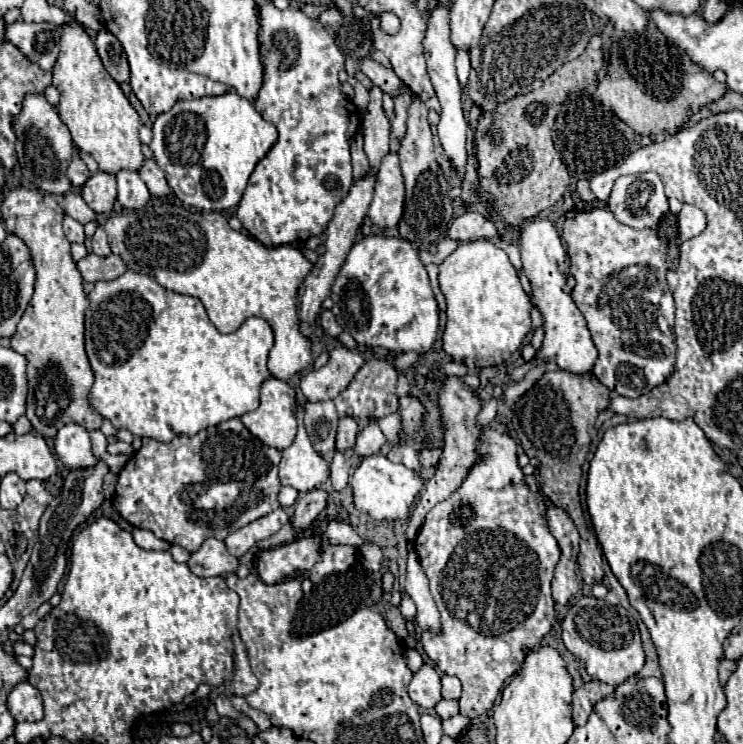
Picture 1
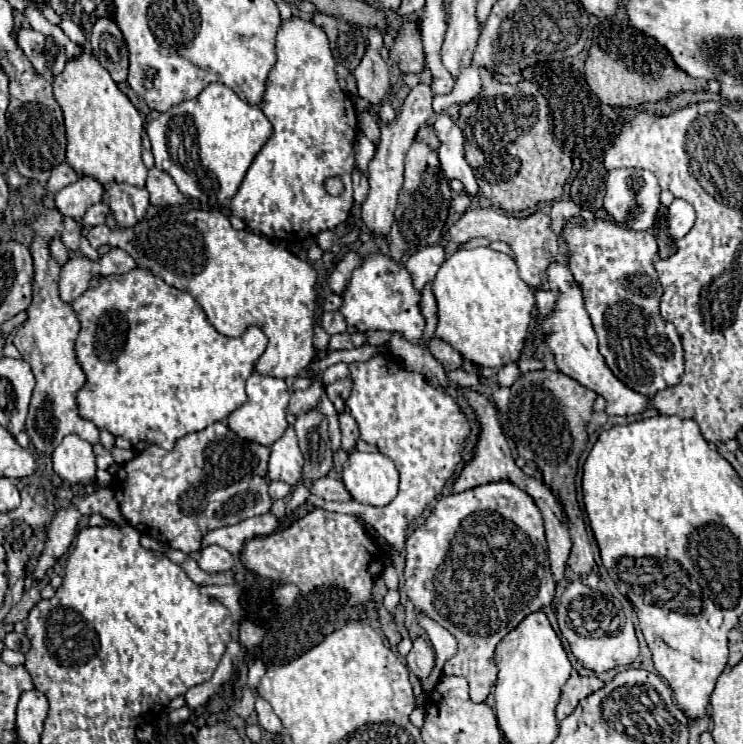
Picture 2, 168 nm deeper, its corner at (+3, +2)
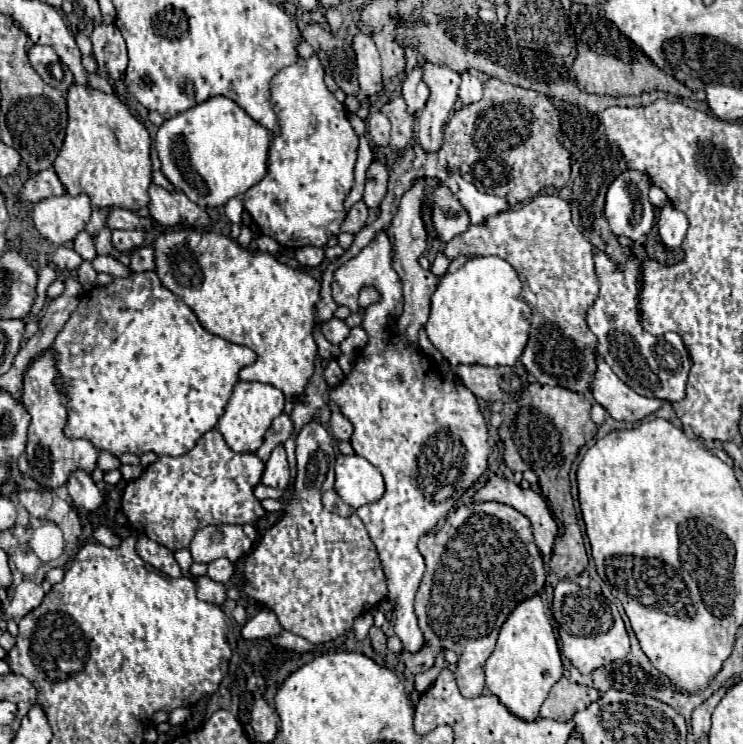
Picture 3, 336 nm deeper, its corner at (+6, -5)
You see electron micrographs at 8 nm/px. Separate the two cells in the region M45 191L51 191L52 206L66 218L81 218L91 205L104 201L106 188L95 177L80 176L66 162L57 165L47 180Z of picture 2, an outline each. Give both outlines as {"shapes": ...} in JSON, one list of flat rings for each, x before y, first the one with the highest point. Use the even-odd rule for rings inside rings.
{"shapes":[[[66,162,57,165,53,172,51,172,51,178,47,180,45,191,51,191,50,195,57,194,59,190,63,189,63,187,67,187,70,183,75,183,79,176,75,170,71,168,69,164]],[[88,175,79,176,75,183,70,183,52,195,52,199,55,199,52,206,60,212,60,215,81,222,87,209,95,203,104,201,105,196,106,188,98,179]]]}

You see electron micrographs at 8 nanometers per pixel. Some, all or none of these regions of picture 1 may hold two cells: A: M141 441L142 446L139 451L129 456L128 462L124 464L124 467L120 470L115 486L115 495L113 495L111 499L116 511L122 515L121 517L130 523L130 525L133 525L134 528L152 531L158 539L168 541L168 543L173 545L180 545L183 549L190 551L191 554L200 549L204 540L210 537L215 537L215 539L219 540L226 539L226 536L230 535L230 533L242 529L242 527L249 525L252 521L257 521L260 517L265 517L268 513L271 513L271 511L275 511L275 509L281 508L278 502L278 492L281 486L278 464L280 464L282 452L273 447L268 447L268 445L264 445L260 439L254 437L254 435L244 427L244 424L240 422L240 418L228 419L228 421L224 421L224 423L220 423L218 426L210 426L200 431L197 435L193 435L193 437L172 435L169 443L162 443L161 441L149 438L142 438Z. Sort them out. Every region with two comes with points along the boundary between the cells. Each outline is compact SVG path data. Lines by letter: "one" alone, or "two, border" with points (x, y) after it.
A: one

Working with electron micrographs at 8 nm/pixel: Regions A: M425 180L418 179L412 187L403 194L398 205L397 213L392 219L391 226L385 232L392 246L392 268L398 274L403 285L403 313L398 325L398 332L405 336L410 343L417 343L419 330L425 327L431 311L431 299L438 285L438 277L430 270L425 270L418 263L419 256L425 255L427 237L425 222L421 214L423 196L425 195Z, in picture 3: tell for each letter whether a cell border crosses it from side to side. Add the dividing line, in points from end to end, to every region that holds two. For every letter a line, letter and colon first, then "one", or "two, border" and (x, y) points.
A: one

